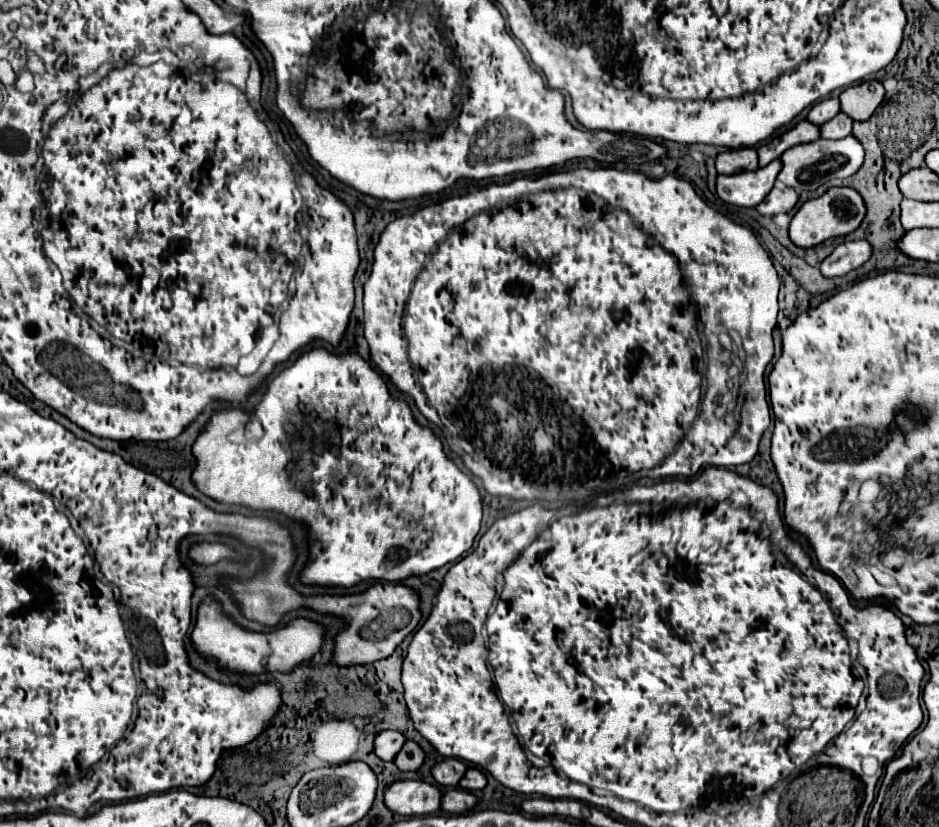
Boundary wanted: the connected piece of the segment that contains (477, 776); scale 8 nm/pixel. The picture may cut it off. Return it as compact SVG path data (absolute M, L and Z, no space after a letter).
M468 768L458 786L464 790L482 790L486 786L486 776L478 768Z

